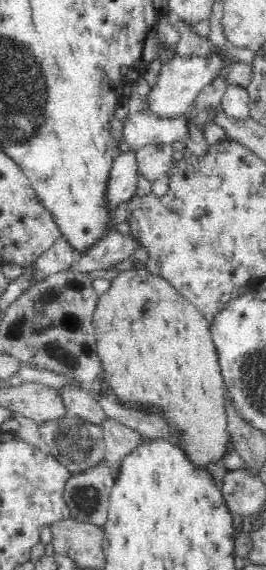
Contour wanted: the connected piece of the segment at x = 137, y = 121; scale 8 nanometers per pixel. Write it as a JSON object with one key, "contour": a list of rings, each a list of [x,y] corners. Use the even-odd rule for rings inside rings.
{"contour":[[[132,109],[123,121],[123,133],[117,140],[119,154],[137,152],[149,143],[187,141],[187,119],[163,119],[153,113],[142,113]]]}

